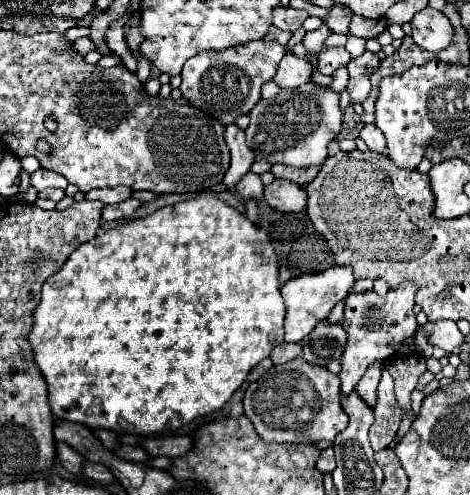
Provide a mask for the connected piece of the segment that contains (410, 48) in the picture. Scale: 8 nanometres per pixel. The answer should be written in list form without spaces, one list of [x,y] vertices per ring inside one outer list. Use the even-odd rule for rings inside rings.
[[[406,35],[406,37],[402,39],[402,45],[394,51],[394,55],[382,59],[378,71],[370,77],[370,81],[372,81],[372,93],[370,93],[370,97],[362,103],[364,113],[374,115],[374,101],[378,99],[378,85],[380,85],[382,77],[404,73],[406,69],[410,69],[410,67],[414,67],[414,65],[424,65],[424,63],[428,63],[428,61],[432,61],[432,59],[434,59],[434,53],[424,51],[422,47],[418,47],[418,45],[412,41],[410,35]]]

